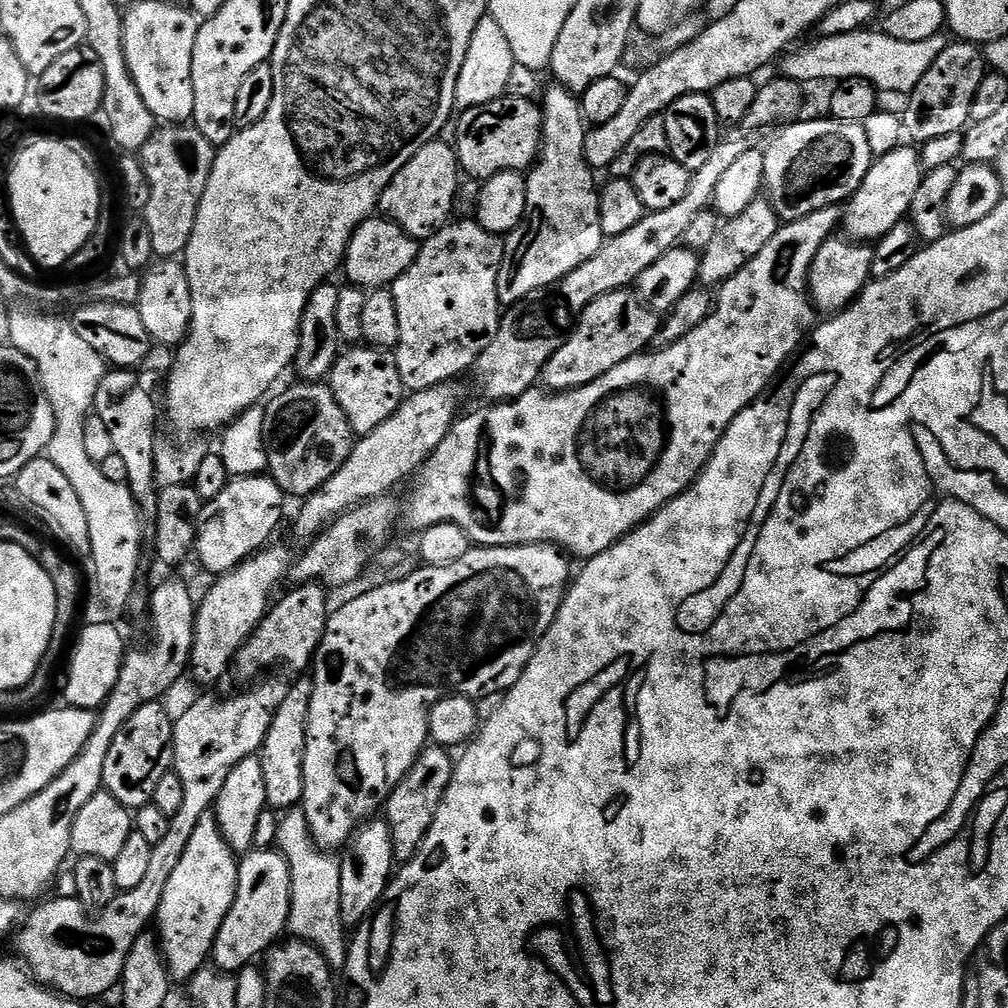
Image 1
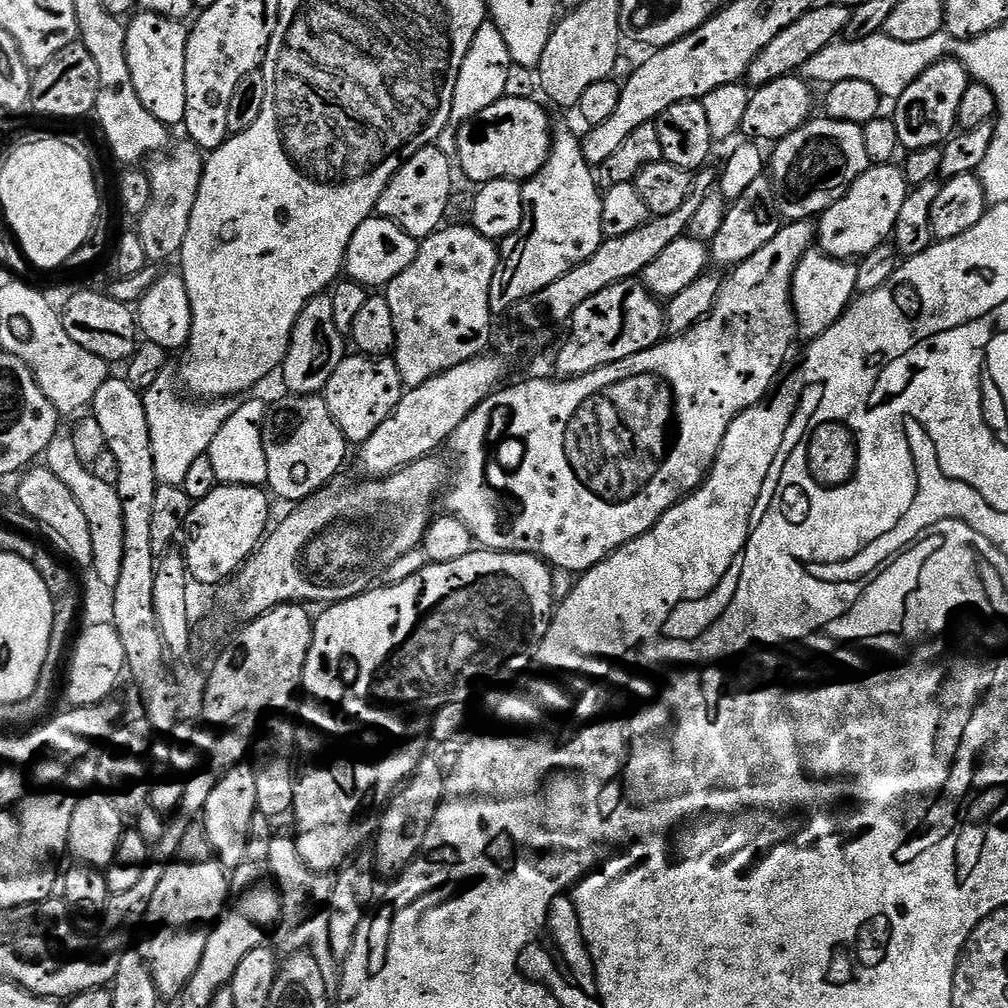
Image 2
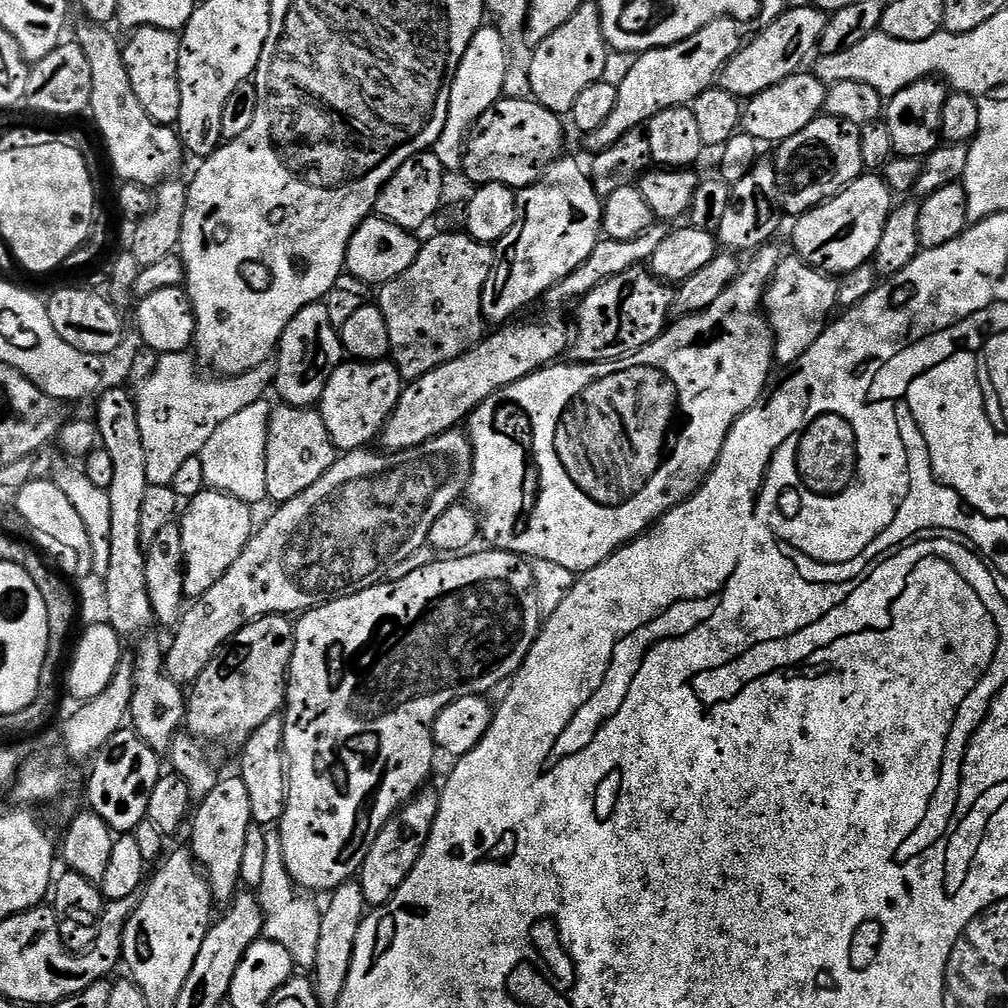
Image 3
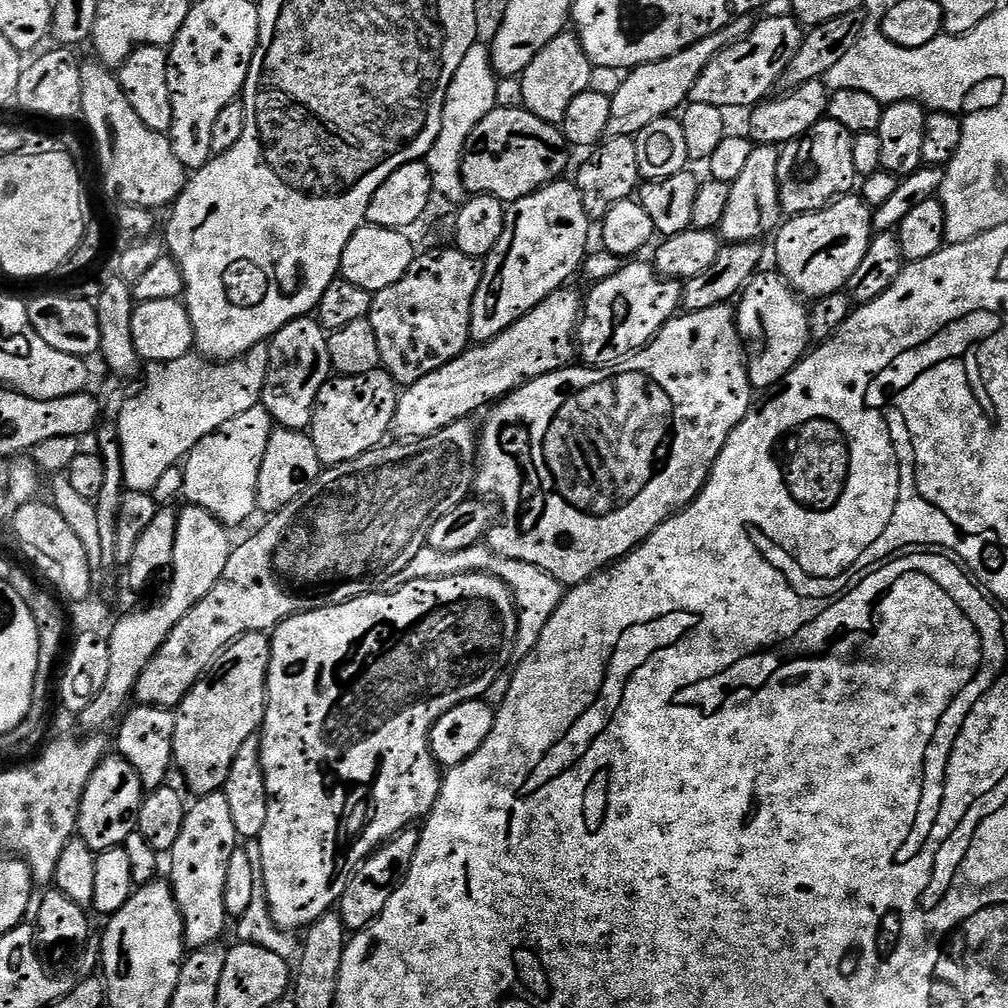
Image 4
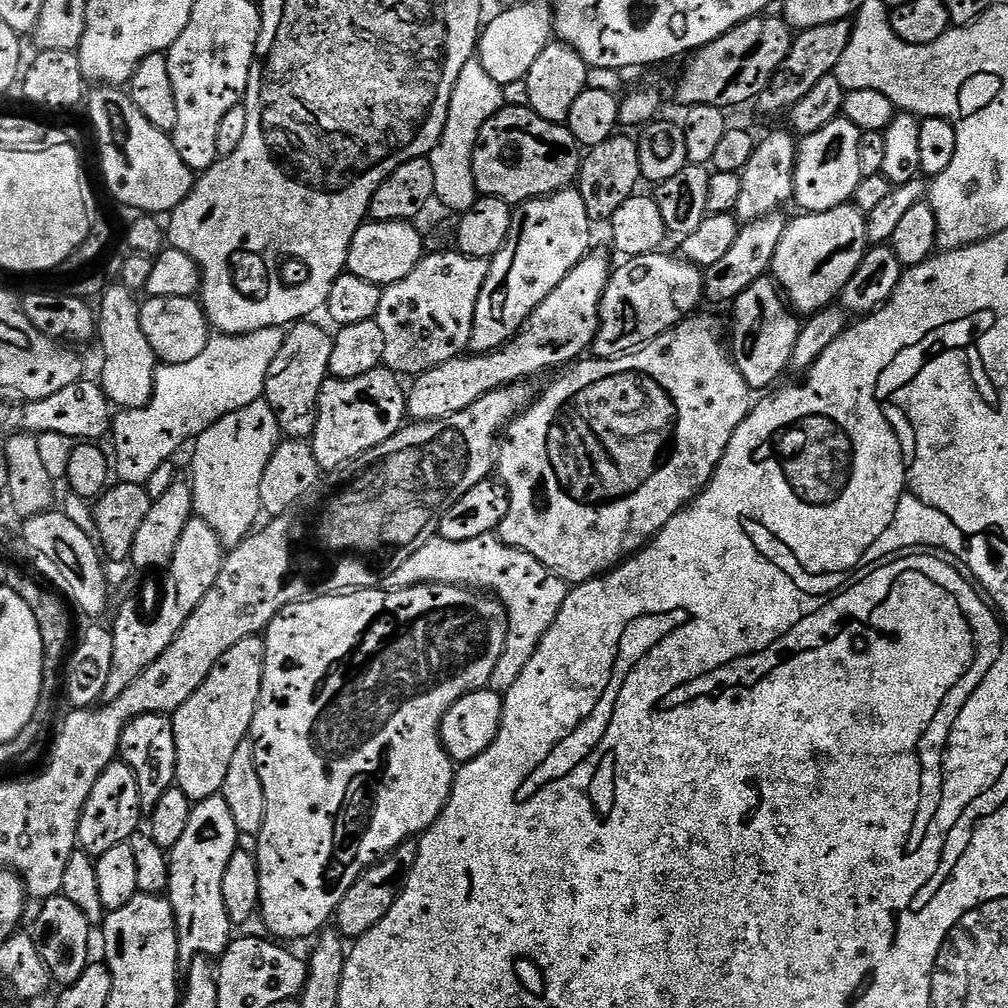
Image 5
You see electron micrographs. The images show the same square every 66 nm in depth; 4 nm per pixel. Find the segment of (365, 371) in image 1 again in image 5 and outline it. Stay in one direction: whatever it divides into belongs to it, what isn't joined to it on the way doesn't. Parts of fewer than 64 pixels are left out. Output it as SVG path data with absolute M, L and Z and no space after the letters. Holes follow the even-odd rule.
M381 366L362 374L358 378L338 380L329 378L324 381L320 391L320 402L316 410L316 431L310 437L312 452L321 469L339 470L344 465L365 456L372 448L377 448L406 424L406 392L400 389L401 377L387 366Z

